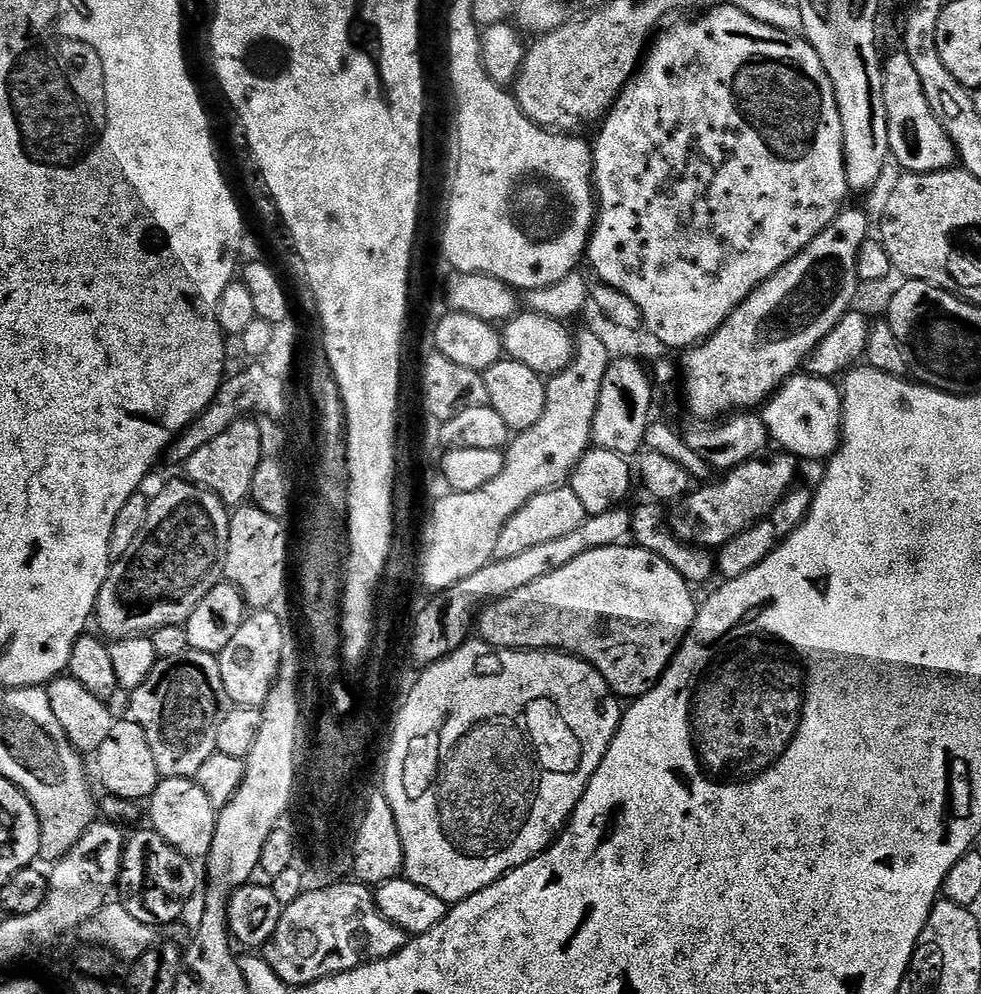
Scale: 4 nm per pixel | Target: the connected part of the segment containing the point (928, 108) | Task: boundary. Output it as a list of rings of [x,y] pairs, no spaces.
[[[896,50],[892,57],[884,60],[884,85],[886,114],[888,115],[888,137],[890,156],[909,172],[944,172],[957,163],[958,153],[939,115],[922,90],[922,81],[910,58],[903,50]]]

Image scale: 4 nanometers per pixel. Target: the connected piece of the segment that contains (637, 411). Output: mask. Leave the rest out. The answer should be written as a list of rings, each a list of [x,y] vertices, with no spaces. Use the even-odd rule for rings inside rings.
[[[617,357],[609,363],[592,423],[593,443],[597,447],[614,450],[625,458],[632,458],[632,455],[635,457],[643,449],[646,430],[654,416],[654,382],[643,366],[646,367],[635,357]]]

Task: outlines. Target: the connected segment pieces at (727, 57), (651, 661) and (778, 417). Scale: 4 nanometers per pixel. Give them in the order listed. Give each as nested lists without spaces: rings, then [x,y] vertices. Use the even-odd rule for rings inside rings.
[[[731,2],[723,4],[691,18],[673,19],[651,41],[642,60],[642,70],[637,71],[622,89],[611,111],[599,125],[600,133],[592,144],[598,219],[588,242],[587,263],[592,263],[597,281],[622,291],[638,306],[643,327],[656,335],[668,350],[687,350],[715,334],[756,288],[766,283],[832,224],[845,207],[844,199],[850,196],[844,161],[842,114],[838,110],[838,98],[834,94],[830,74],[826,74],[826,66],[822,66],[822,58],[818,58],[814,46],[803,35],[785,32],[759,21]]]
[[[628,542],[615,544],[598,550],[590,550],[574,558],[574,562],[562,566],[562,570],[554,570],[554,574],[546,574],[546,578],[538,578],[538,582],[530,582],[530,586],[522,586],[522,590],[514,590],[514,594],[506,598],[491,601],[478,617],[478,636],[480,632],[479,639],[496,650],[559,650],[578,656],[582,660],[591,662],[600,671],[602,678],[617,697],[639,698],[647,694],[660,681],[668,665],[675,660],[676,651],[680,649],[680,645],[691,632],[692,623],[696,620],[698,611],[698,600],[692,597],[692,592],[694,592],[693,585],[689,584],[688,580],[666,558]]]
[[[797,374],[780,385],[762,408],[769,437],[781,449],[804,460],[827,461],[838,449],[844,434],[844,398],[831,379],[811,374]]]

